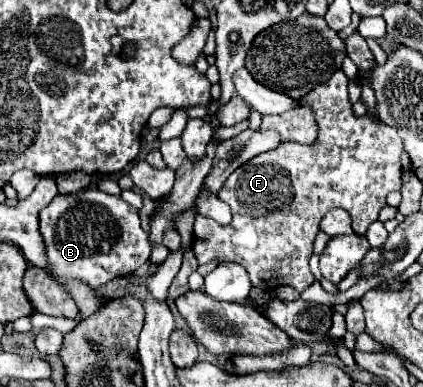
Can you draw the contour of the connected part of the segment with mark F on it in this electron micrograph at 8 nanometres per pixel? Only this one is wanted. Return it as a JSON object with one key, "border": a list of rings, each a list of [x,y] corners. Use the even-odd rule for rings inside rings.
{"border":[[[336,71],[326,83],[304,95],[304,99],[300,99],[298,103],[314,111],[314,119],[318,123],[316,145],[300,145],[296,141],[288,141],[268,153],[252,157],[248,163],[240,165],[218,191],[218,199],[232,207],[232,223],[218,225],[214,219],[202,215],[196,217],[194,223],[192,251],[198,263],[238,263],[248,271],[250,283],[262,289],[290,285],[296,291],[304,291],[306,287],[310,287],[314,283],[314,277],[310,273],[308,259],[312,255],[312,243],[324,213],[334,207],[346,209],[354,221],[354,233],[366,235],[368,225],[378,219],[378,211],[386,205],[386,195],[390,191],[402,189],[402,141],[396,129],[388,127],[372,115],[354,115],[352,103],[348,101],[348,77],[342,71]]]}

